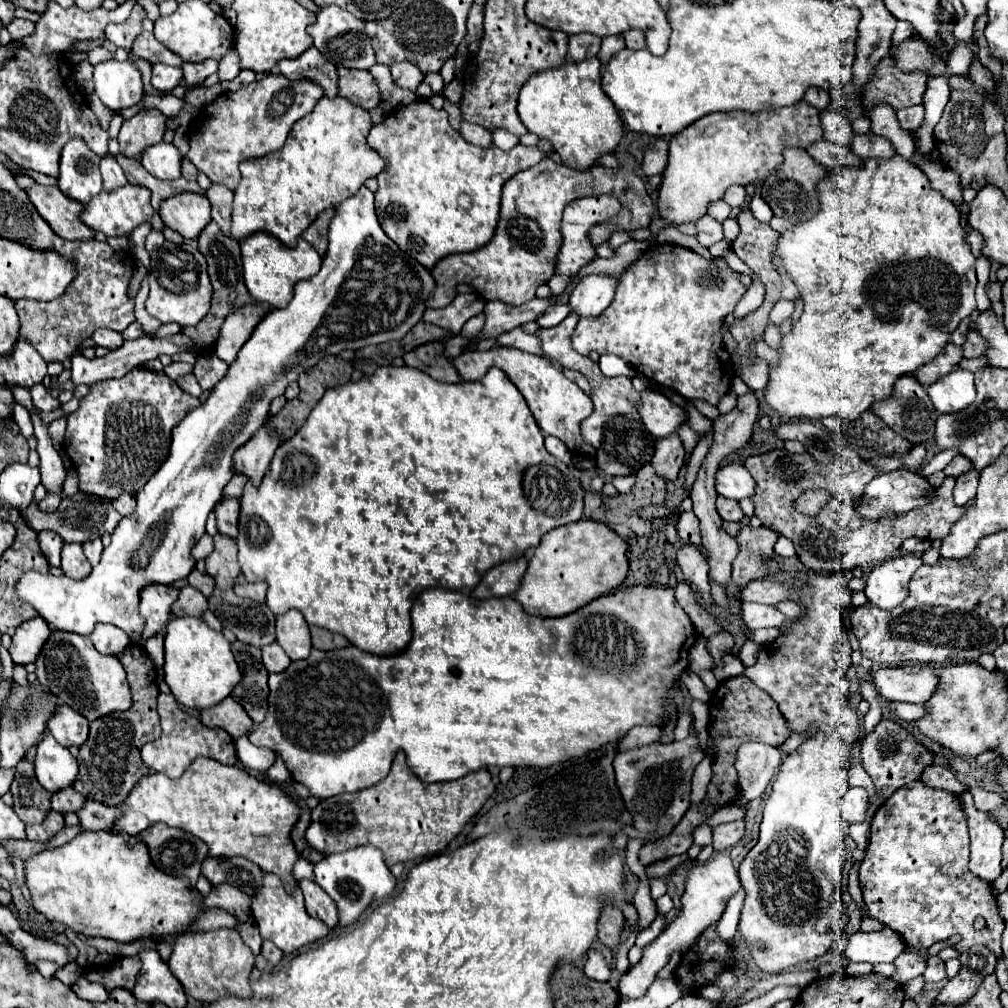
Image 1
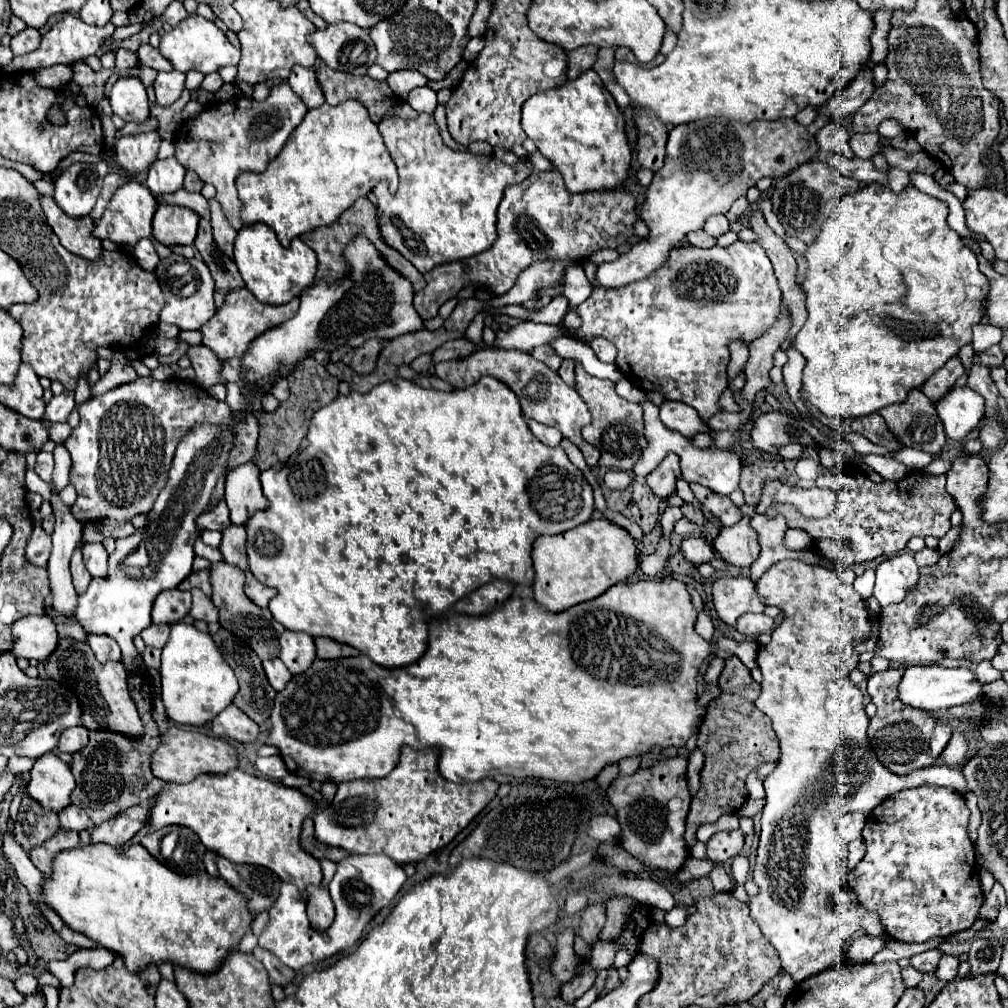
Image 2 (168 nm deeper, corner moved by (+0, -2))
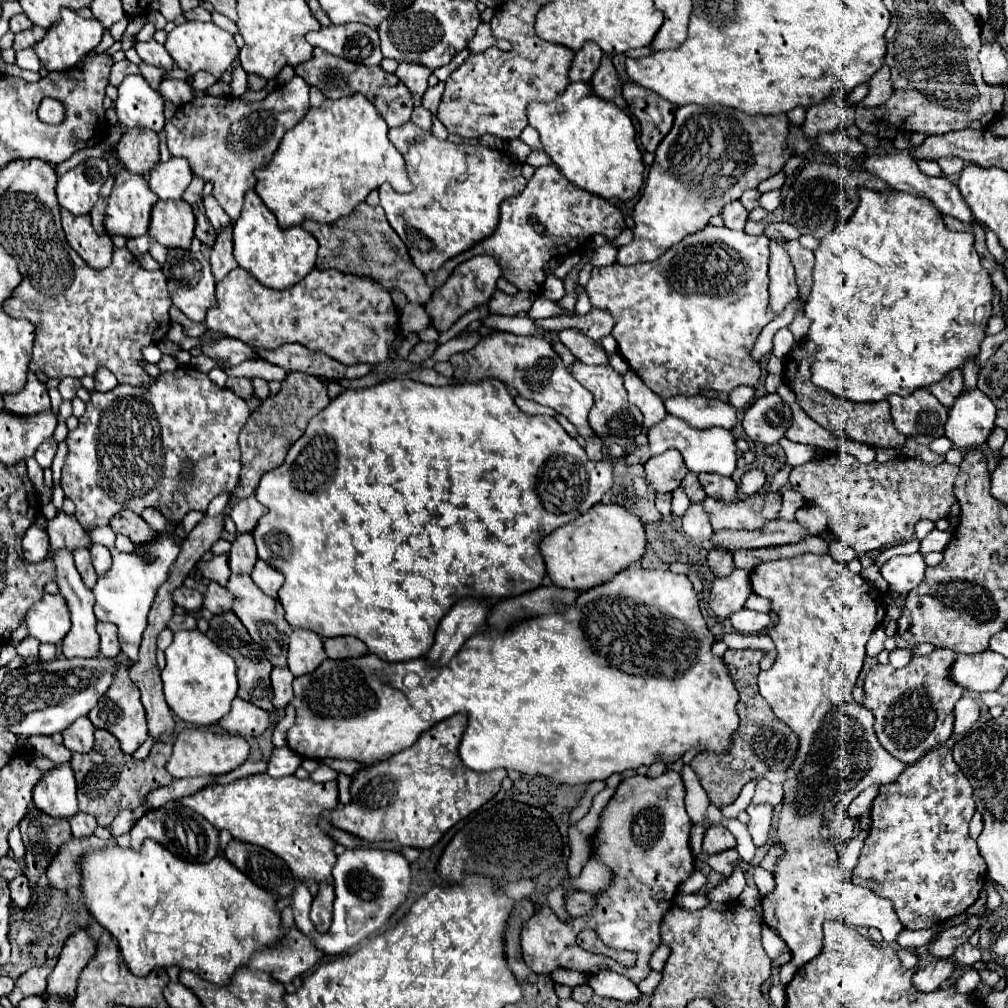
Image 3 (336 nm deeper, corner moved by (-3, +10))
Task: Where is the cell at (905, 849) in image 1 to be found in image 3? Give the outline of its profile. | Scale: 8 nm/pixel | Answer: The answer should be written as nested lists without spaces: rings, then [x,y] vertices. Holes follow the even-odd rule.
[[[951,748],[927,752],[895,782],[879,788],[871,808],[871,832],[853,870],[853,882],[891,900],[909,930],[933,928],[963,914],[987,882],[987,866],[969,836],[973,812],[973,788],[953,762]]]

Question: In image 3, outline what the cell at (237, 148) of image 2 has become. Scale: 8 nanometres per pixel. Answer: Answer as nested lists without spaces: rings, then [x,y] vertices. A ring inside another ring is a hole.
[[[295,76],[291,82],[275,88],[261,102],[245,102],[235,96],[223,96],[223,98],[201,96],[201,98],[195,98],[191,102],[179,106],[175,116],[165,124],[167,146],[173,156],[185,156],[189,160],[193,174],[213,182],[213,196],[217,198],[219,206],[227,212],[227,216],[231,220],[237,220],[241,206],[243,206],[245,192],[251,190],[257,182],[253,176],[253,170],[267,166],[267,162],[275,154],[283,134],[287,130],[291,130],[303,118],[303,112],[307,112],[307,110],[309,110],[309,84],[299,76]]]

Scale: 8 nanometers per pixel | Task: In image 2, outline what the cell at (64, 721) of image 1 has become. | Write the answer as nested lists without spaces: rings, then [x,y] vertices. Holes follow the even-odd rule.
[[[74,726],[74,728],[64,730],[58,750],[74,754],[74,752],[82,750],[86,744],[88,744],[88,730],[84,730],[84,726]]]

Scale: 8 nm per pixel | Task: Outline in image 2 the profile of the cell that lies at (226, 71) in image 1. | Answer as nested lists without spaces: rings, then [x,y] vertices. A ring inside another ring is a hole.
[[[218,72],[208,74],[208,76],[204,76],[204,80],[202,80],[202,88],[204,88],[206,92],[216,92],[222,84],[224,84],[224,82],[222,82],[222,78],[220,78]]]

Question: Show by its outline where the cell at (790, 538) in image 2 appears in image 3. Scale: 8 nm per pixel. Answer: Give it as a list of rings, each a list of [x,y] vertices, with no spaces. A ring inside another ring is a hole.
[[[803,506],[797,510],[795,520],[813,536],[819,536],[827,528],[827,516],[821,510],[815,510],[815,506]]]

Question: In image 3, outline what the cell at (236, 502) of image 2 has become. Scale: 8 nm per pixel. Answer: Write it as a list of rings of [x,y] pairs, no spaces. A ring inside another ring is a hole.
[[[255,494],[247,498],[237,498],[231,506],[231,518],[237,524],[237,534],[251,532],[257,526],[257,520],[267,512],[267,506],[263,506]]]

